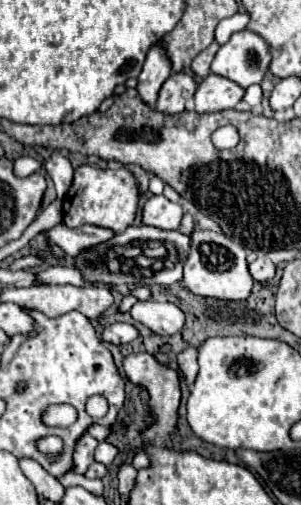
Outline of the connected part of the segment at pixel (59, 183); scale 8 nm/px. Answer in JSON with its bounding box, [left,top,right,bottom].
[46,153,72,199]

